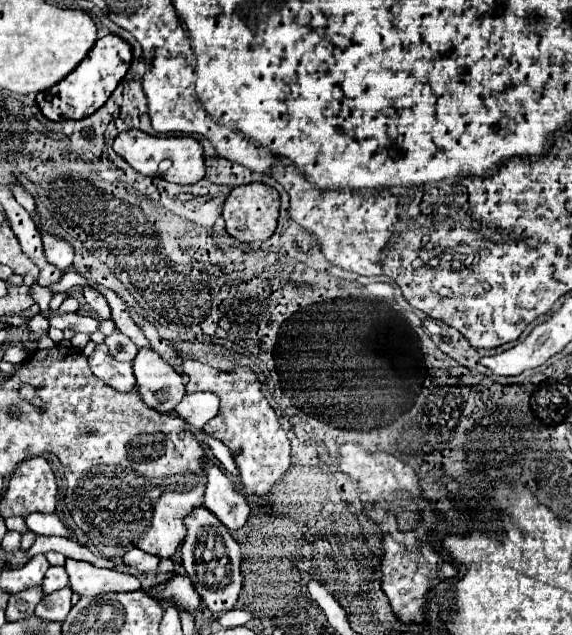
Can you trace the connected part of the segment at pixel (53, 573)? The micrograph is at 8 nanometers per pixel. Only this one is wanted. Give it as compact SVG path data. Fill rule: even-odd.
M51 567L51 569L45 573L43 583L41 583L45 595L55 593L55 591L67 587L67 585L69 585L69 577L67 577L67 573L65 573L65 567Z

